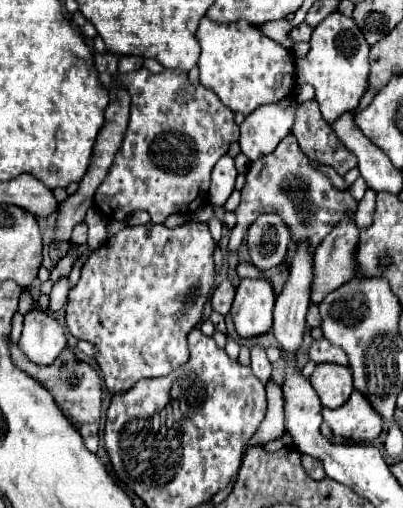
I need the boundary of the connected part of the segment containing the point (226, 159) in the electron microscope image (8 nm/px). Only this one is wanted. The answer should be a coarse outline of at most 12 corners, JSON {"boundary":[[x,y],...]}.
{"boundary":[[223,155],[211,173],[211,205],[225,205],[235,189],[233,157]]}

